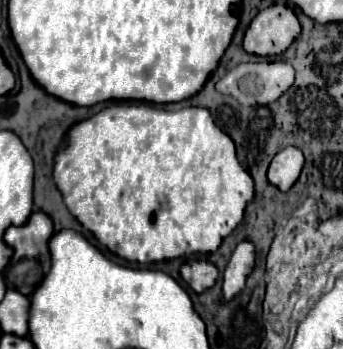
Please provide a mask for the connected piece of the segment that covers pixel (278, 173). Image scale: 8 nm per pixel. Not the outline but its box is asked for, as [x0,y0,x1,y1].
[267,146,305,192]

